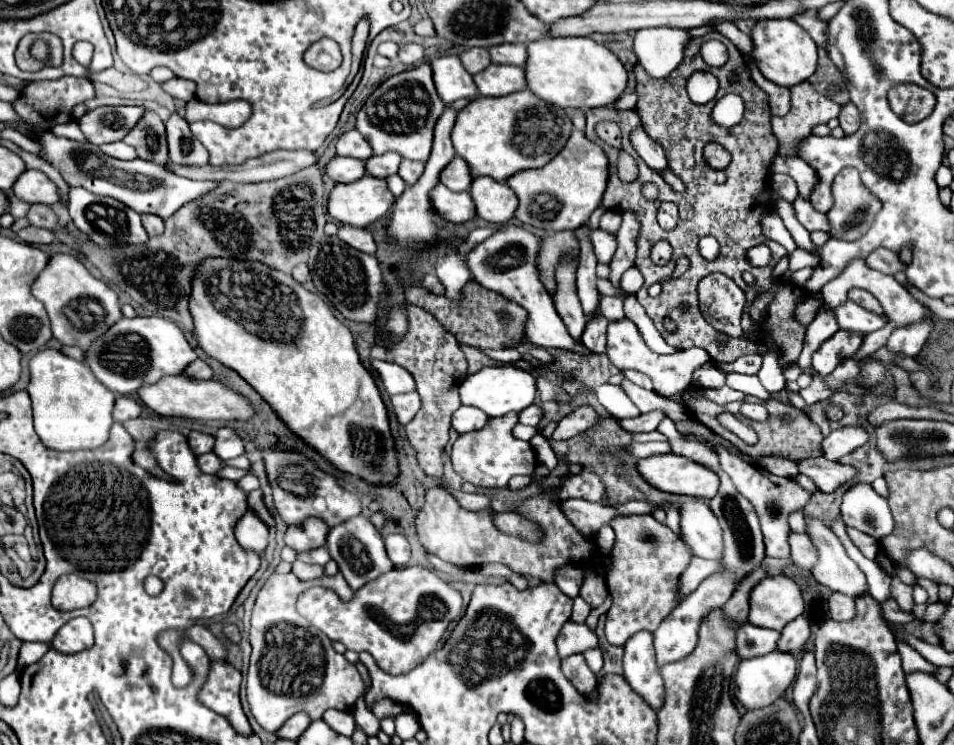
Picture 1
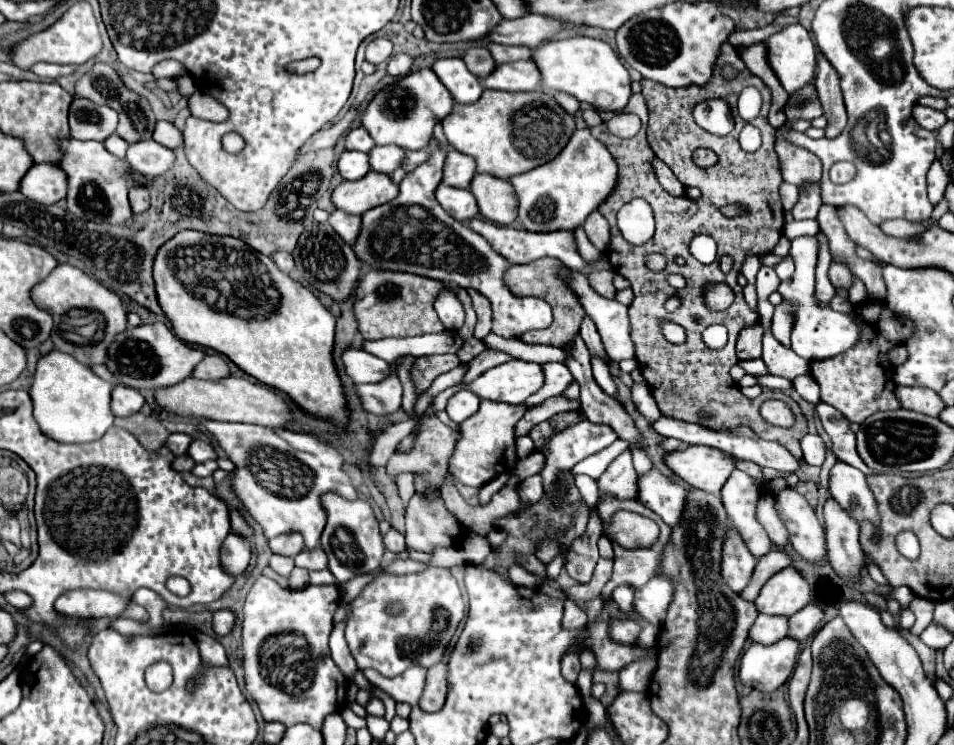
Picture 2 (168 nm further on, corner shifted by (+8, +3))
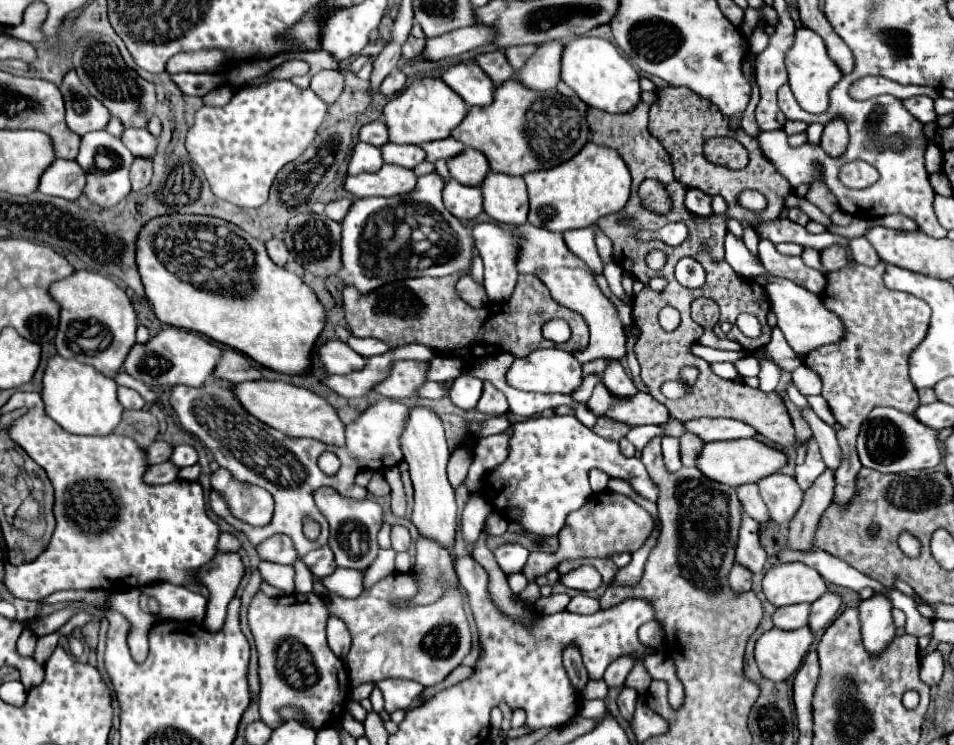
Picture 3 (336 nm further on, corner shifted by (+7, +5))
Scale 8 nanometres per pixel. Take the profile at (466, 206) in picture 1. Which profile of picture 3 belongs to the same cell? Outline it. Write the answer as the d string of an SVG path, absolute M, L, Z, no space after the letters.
M449 180L443 188L445 208L459 220L473 220L481 214L481 190L477 186L463 186L457 180Z

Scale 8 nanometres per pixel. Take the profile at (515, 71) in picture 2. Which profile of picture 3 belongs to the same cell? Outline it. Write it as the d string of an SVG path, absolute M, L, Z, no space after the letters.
M547 42L537 48L537 52L527 60L527 64L515 74L525 88L535 90L553 90L559 84L559 68L561 68L561 42Z

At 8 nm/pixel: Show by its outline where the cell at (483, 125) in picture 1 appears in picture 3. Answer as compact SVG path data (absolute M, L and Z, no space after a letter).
M507 80L495 88L495 100L487 108L469 108L463 122L451 130L451 136L483 152L493 172L523 176L573 158L589 142L585 106L579 98L567 98L557 90L535 92L517 80Z

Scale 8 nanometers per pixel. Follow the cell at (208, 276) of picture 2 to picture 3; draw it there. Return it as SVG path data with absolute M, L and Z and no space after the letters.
M171 214L149 220L137 240L137 266L145 296L155 316L173 328L193 330L231 346L259 366L279 374L303 376L313 366L313 346L325 328L325 308L315 292L295 274L271 262L265 244L239 226L211 216Z

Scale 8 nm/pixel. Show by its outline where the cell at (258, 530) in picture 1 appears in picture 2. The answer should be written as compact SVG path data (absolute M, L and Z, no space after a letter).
M230 534L224 544L222 544L222 550L220 550L220 560L222 560L222 566L224 570L238 578L248 562L250 562L250 542L242 536L236 536L236 534Z

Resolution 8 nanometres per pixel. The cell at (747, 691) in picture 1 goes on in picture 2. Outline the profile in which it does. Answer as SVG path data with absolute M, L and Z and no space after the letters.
M790 636L770 646L754 642L740 660L738 676L742 684L762 692L774 692L790 678L800 654L800 646L802 644Z

